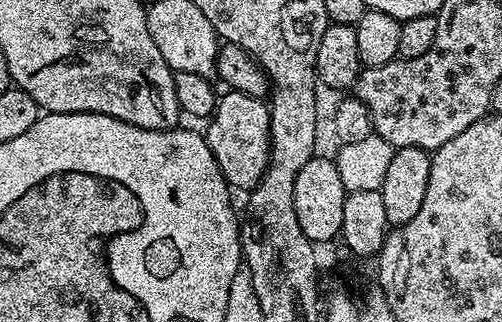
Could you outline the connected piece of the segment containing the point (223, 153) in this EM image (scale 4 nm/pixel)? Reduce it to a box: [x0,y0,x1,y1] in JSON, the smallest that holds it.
[205,91,271,190]

